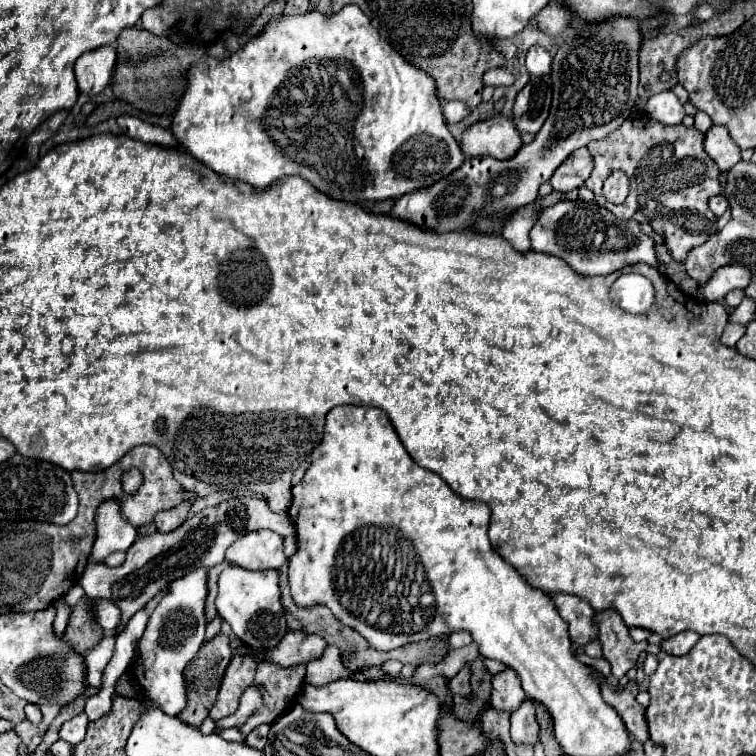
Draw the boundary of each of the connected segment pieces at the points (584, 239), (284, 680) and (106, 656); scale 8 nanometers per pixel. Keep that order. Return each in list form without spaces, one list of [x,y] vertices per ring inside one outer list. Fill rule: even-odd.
[[[560,200],[558,204],[544,208],[538,222],[530,230],[530,240],[532,250],[558,256],[574,272],[586,276],[604,276],[636,262],[646,262],[654,268],[658,266],[654,240],[640,230],[640,224],[634,220],[620,220],[596,202]]]
[[[260,660],[256,668],[254,686],[262,692],[262,706],[240,726],[240,732],[248,736],[256,726],[274,722],[284,710],[288,710],[298,696],[298,682],[304,680],[306,664],[280,668],[280,664]]]
[[[104,636],[98,646],[94,646],[86,654],[86,664],[88,664],[88,684],[100,688],[102,686],[102,672],[112,658],[114,652],[114,636]]]

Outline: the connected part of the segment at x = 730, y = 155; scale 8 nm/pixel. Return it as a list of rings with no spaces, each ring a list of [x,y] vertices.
[[[712,126],[706,134],[704,134],[704,150],[708,152],[708,156],[716,162],[716,166],[722,172],[728,172],[738,160],[740,160],[740,148],[732,142],[728,128],[724,126]]]

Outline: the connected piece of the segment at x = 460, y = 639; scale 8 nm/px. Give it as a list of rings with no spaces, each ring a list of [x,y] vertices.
[[[454,632],[448,636],[448,648],[454,650],[454,648],[462,648],[462,646],[468,646],[472,644],[472,636],[468,632]]]

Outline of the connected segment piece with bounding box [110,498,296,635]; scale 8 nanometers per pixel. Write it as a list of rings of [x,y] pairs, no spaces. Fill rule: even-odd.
[[[240,498],[240,500],[228,500],[218,506],[200,510],[198,514],[188,518],[180,528],[168,534],[156,532],[150,536],[140,536],[126,552],[126,562],[118,568],[110,568],[110,600],[116,602],[116,606],[121,610],[116,635],[122,634],[130,618],[170,582],[202,566],[220,564],[224,560],[226,548],[236,538],[242,538],[246,532],[262,530],[262,528],[274,530],[284,538],[296,534],[296,526],[292,526],[292,520],[288,518],[288,514],[272,512],[264,498]]]

